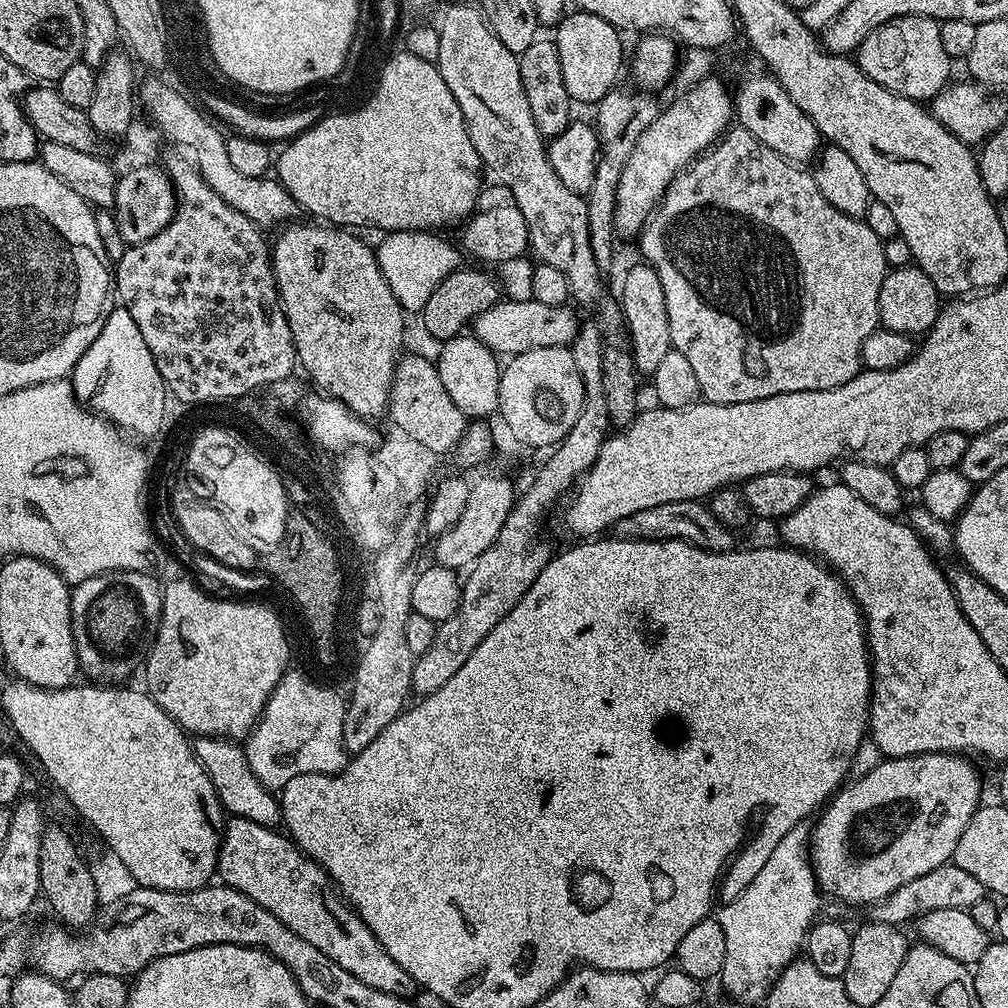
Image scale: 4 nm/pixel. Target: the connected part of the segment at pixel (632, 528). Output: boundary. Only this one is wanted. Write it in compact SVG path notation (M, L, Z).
M679 500L650 506L622 518L614 526L617 537L629 540L684 540L690 546L698 546L707 552L726 552L733 547L733 529L723 524L711 507L700 500Z

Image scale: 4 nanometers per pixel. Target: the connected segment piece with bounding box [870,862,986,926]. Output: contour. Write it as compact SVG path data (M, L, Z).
M951 862L942 866L934 866L930 874L922 874L920 878L913 878L894 894L882 898L878 903L871 905L871 919L878 924L894 924L904 926L907 920L919 921L921 916L925 916L930 910L962 910L972 908L974 902L985 899L986 893L982 882L974 878L967 870L962 870L962 866Z

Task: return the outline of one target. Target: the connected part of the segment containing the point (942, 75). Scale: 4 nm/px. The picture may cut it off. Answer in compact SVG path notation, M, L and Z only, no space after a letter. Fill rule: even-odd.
M907 16L894 18L870 34L860 43L858 49L860 69L878 86L893 90L912 90L908 88L947 88L953 79L954 61L942 47L940 24L930 18ZM952 76L952 77L951 77Z

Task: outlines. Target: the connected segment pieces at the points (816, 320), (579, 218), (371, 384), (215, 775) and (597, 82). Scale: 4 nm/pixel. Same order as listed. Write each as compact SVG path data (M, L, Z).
M739 126L729 127L723 137L717 140L708 151L693 160L684 171L677 174L673 178L672 183L668 185L668 190L664 193L664 199L660 201L656 211L648 217L647 222L644 223L644 229L638 233L639 240L640 252L644 255L641 256L643 263L649 264L656 271L658 282L662 286L662 294L666 302L666 318L670 322L670 338L672 339L673 349L682 353L690 361L690 367L694 369L694 375L698 378L700 395L707 403L733 404L734 402L754 402L758 398L774 398L774 394L790 394L791 392L801 392L802 390L830 390L831 388L837 388L846 382L850 382L850 378L854 378L862 371L862 361L860 358L862 342L866 342L866 338L870 338L870 334L876 331L880 324L878 290L882 290L884 275L890 270L886 262L886 254L884 253L884 241L878 238L878 234L874 234L874 230L870 230L870 226L864 224L863 219L855 216L847 216L846 214L842 214L842 210L830 206L830 202L826 202L826 198L822 198L822 190L818 190L818 182L814 182L812 173L807 167L793 164L792 161L782 158L782 154L770 150L770 146L758 142L758 138L754 138L754 134L750 134L750 130Z
M472 2L450 5L438 21L438 27L438 58L434 63L442 74L442 82L450 86L458 110L462 110L470 142L474 142L474 150L478 150L481 165L487 171L489 168L496 175L493 177L514 194L514 202L518 202L518 210L522 210L522 218L526 218L528 243L531 251L536 251L535 259L566 274L573 301L596 304L601 299L598 320L605 329L621 327L620 305L613 297L611 300L604 296L602 270L590 246L588 201L563 184L562 178L554 174L554 166L550 166L545 137L534 126L530 104L522 90L517 53L506 50L506 46L498 42L484 13Z
M292 222L287 226L281 227L275 233L276 241L273 239L270 244L272 254L272 269L274 278L278 286L280 295L280 305L286 314L286 322L290 326L292 341L296 347L296 358L299 367L304 367L304 372L317 384L319 391L323 395L332 397L333 400L341 400L355 416L373 418L372 416L383 417L388 411L388 395L392 385L392 376L396 373L396 365L402 355L400 347L404 344L404 319L406 313L401 308L399 302L394 298L392 287L388 285L388 276L380 269L380 264L376 261L376 256L372 253L372 248L364 240L359 240L355 236L355 231L349 230L344 226L325 226L320 222L308 222L312 224L300 224L301 222Z
M213 736L197 737L193 741L193 752L211 778L211 784L219 796L220 804L232 816L246 817L260 825L275 827L282 818L282 809L277 797L267 789L250 770L245 749L235 741Z
M572 10L560 17L554 28L554 39L558 46L558 59L562 66L562 82L566 82L566 94L577 105L595 106L600 99L617 87L620 67L625 67L626 52L620 41L621 29L616 28L606 18L583 10Z

